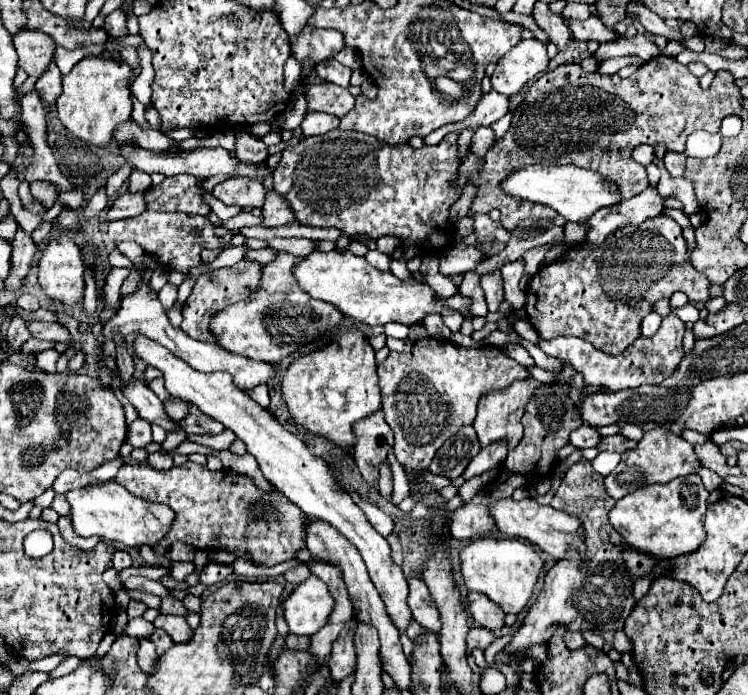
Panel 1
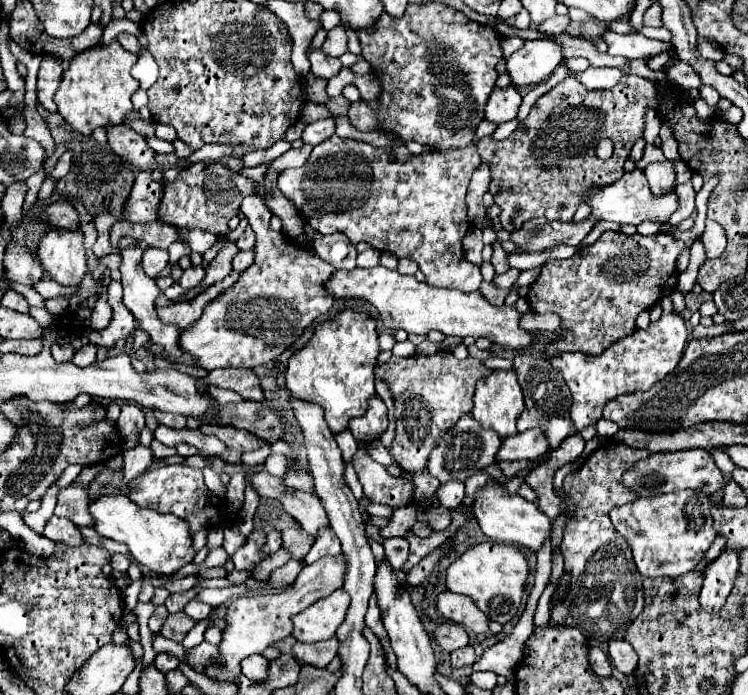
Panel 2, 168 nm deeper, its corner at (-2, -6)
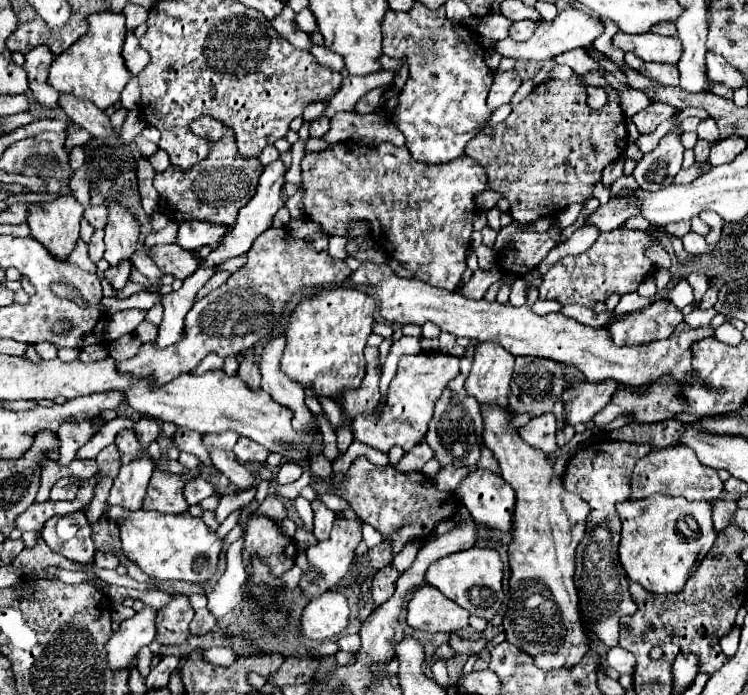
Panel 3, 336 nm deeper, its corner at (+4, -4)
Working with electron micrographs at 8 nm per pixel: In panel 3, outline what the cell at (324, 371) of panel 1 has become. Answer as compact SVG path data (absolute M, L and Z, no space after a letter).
M330 289L320 291L310 299L302 299L296 311L290 317L290 325L286 331L286 349L282 357L282 371L288 379L300 383L302 387L310 385L316 397L338 397L346 389L358 389L366 375L364 347L372 333L374 325L374 299L362 291L354 289Z

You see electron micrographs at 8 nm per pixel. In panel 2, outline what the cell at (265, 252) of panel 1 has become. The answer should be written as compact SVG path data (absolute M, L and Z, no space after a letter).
M232 271L230 275L226 276L226 279L214 283L212 287L208 287L204 293L200 293L196 299L192 301L186 301L186 303L172 303L172 305L166 305L166 307L158 307L158 317L162 323L166 325L176 325L178 329L186 329L186 325L192 325L204 311L204 307L214 299L218 297L224 289L232 287L236 283L236 279L240 277L240 273Z

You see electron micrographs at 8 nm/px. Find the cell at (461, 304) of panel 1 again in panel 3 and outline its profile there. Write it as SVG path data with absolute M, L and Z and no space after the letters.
M362 263L358 271L354 271L352 281L358 285L370 285L380 301L380 315L392 323L392 325L424 325L434 323L442 331L448 331L456 337L468 337L478 341L490 341L500 343L508 353L514 357L518 355L536 355L546 357L552 361L562 363L574 363L588 381L600 383L604 379L616 379L620 385L630 389L646 387L648 383L660 379L662 375L672 375L676 381L688 383L690 381L690 345L702 337L712 337L714 327L722 325L726 319L722 315L716 315L708 327L692 329L688 323L680 323L676 331L658 343L648 343L644 347L616 347L610 339L610 333L606 329L594 329L588 325L582 325L574 319L568 319L560 313L548 313L548 315L536 315L532 313L530 305L514 307L510 303L498 303L498 301L486 301L486 299L468 299L462 293L450 293L440 287L432 287L428 283L422 283L418 279L404 279L398 277L388 263L376 265L376 263Z

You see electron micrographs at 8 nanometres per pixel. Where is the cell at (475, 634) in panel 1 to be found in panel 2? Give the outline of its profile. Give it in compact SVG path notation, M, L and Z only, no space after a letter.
M468 645L466 649L458 649L458 651L452 651L450 653L452 657L452 667L466 667L466 665L472 665L476 661L476 655L474 655L474 649Z

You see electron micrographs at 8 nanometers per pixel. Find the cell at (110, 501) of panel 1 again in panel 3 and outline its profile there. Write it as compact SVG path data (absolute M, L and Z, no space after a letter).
M108 507L102 515L106 521L114 521L120 529L122 553L136 563L152 579L180 579L180 581L206 581L212 579L222 551L222 541L216 539L202 519L184 515L168 515L158 511L128 511L124 507Z

